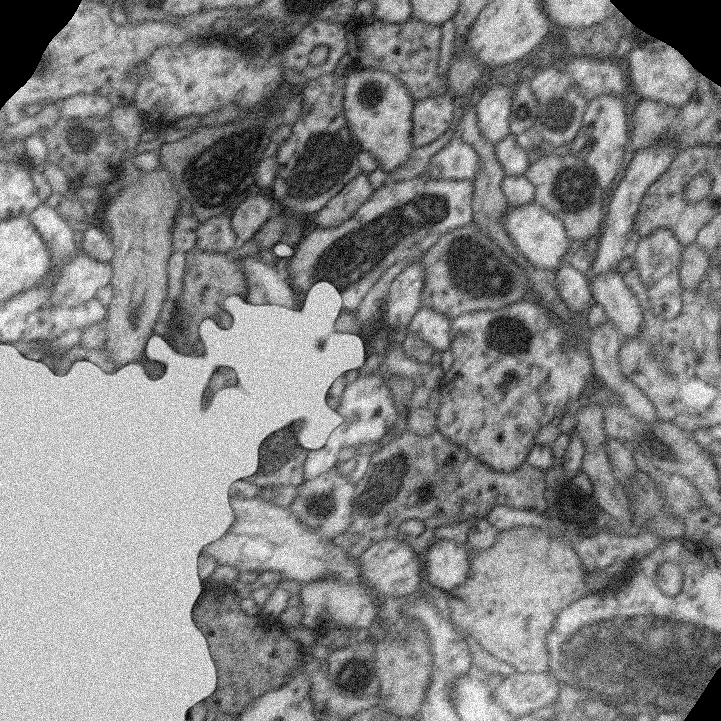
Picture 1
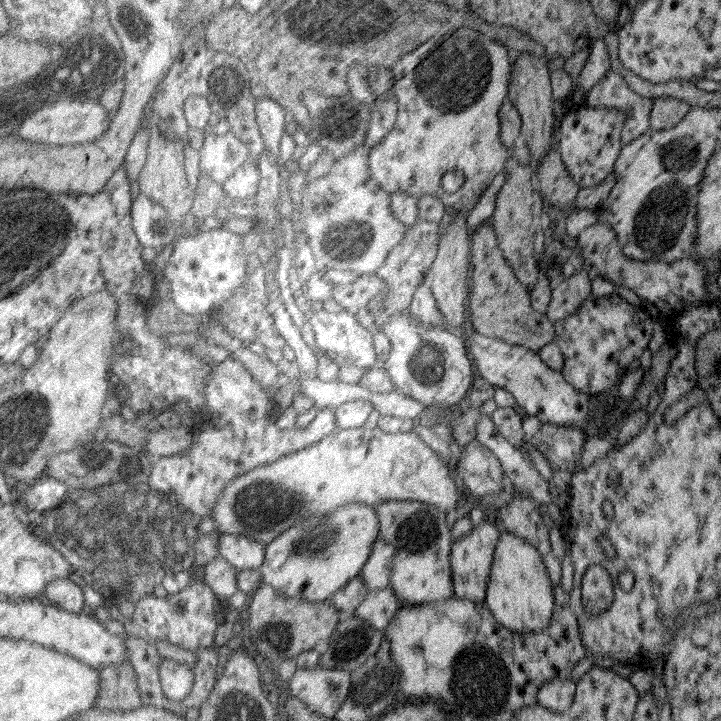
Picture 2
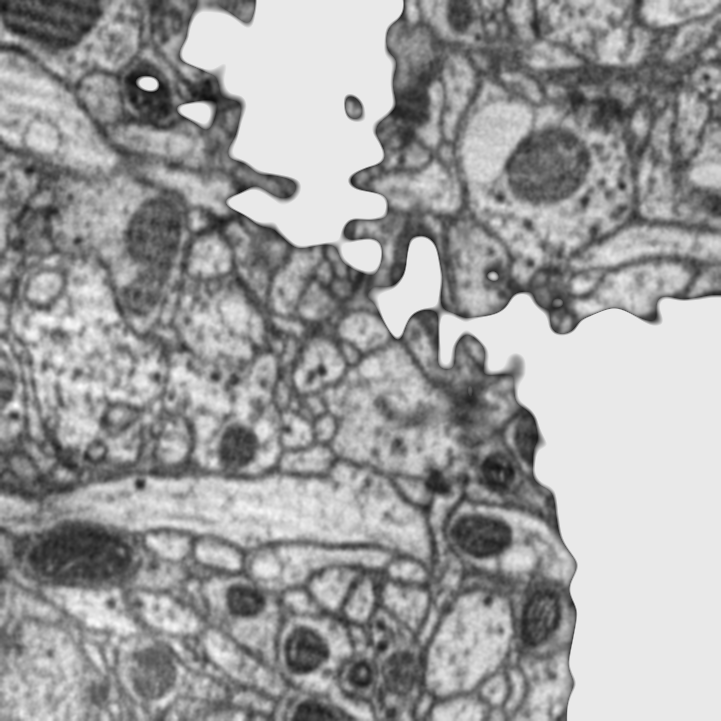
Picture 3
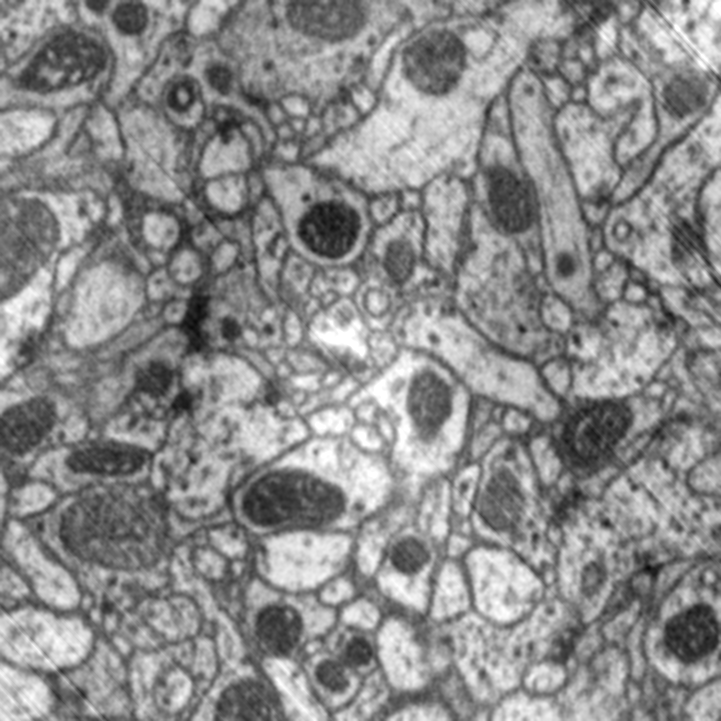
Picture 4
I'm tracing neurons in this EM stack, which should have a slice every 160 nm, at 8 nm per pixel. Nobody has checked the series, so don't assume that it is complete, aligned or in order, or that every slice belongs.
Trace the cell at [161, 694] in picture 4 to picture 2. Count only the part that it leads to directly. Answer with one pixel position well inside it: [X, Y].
[175, 679]

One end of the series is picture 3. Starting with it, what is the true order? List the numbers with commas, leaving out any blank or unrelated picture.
3, 1, 4, 2

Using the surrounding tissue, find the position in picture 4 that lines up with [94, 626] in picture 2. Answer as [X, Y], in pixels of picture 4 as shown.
[96, 630]

